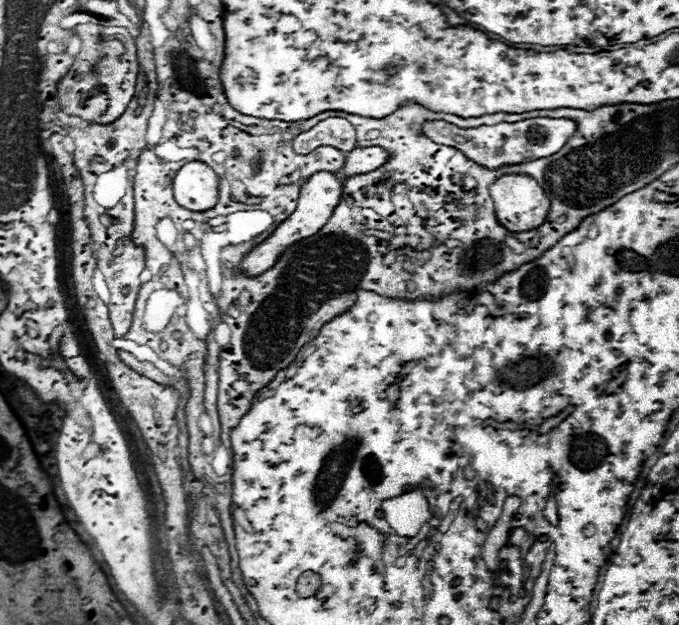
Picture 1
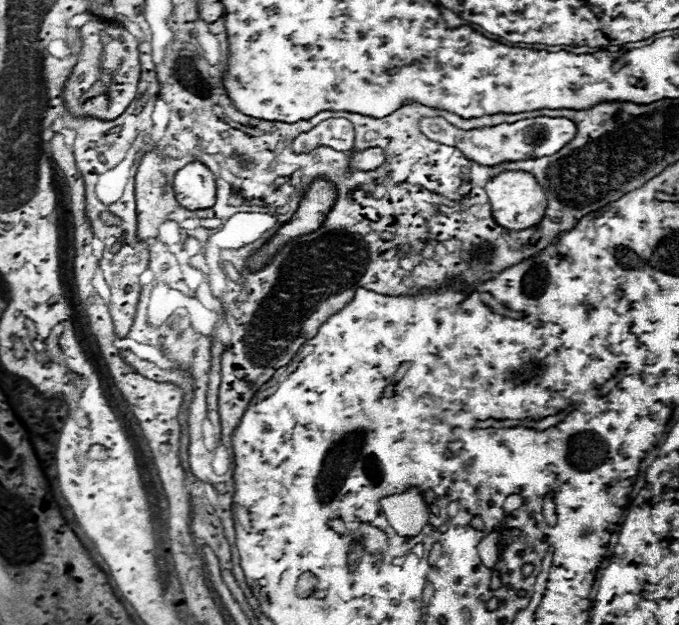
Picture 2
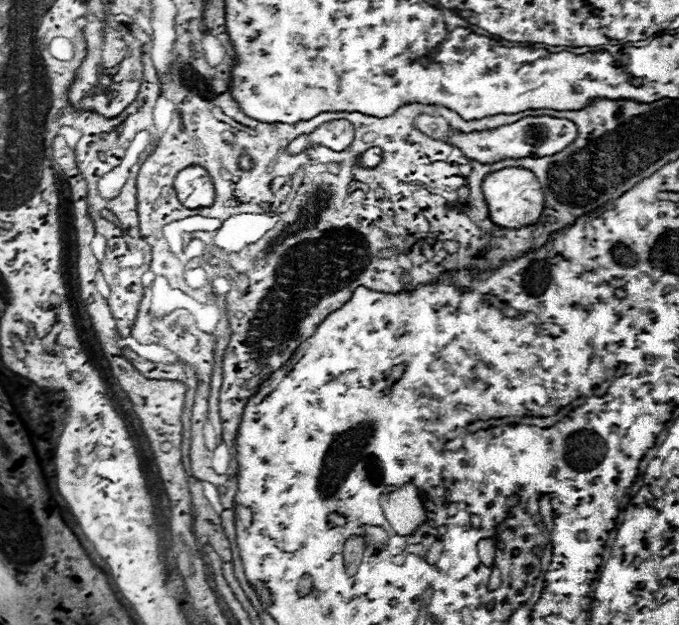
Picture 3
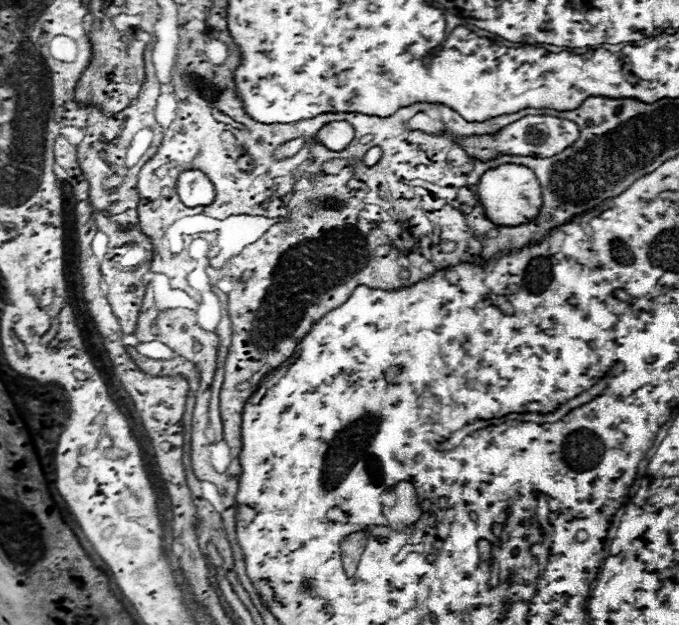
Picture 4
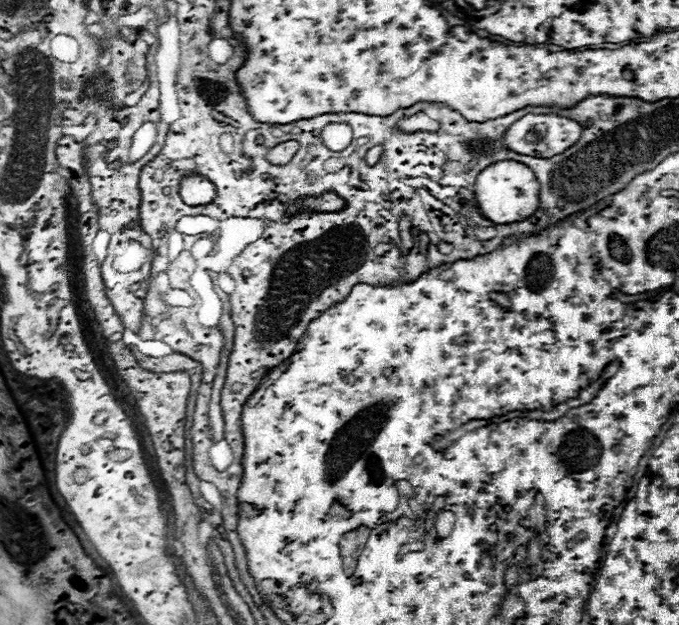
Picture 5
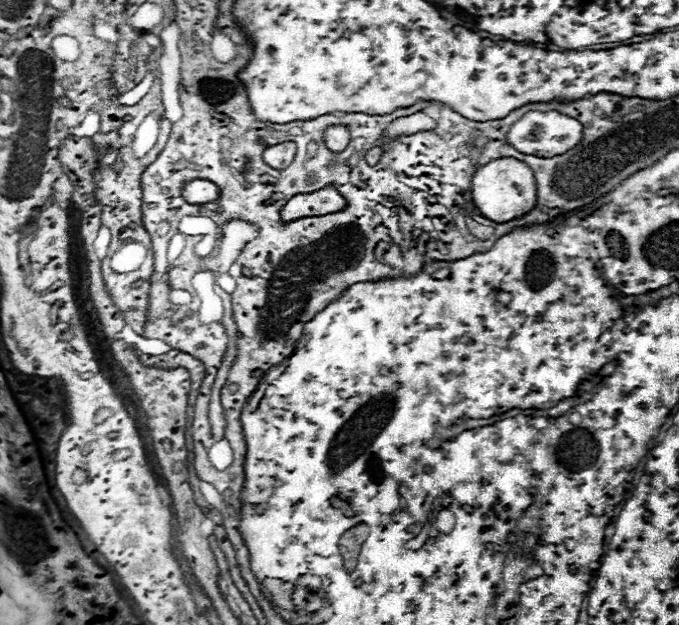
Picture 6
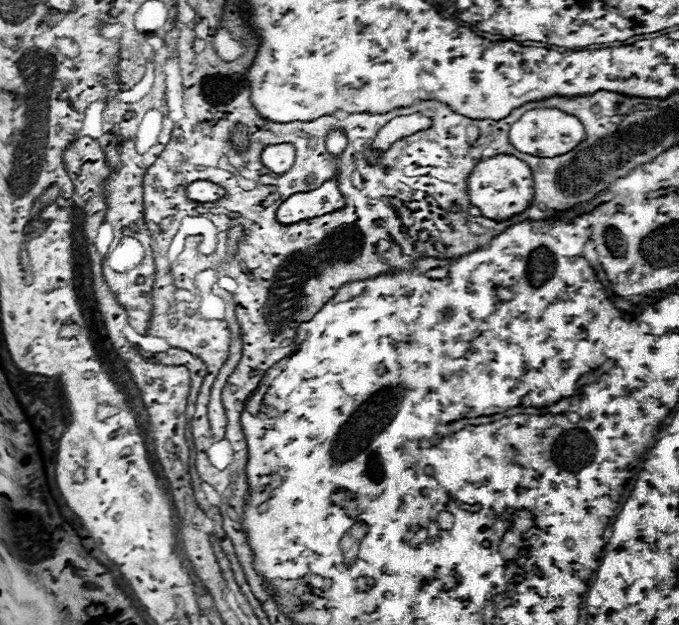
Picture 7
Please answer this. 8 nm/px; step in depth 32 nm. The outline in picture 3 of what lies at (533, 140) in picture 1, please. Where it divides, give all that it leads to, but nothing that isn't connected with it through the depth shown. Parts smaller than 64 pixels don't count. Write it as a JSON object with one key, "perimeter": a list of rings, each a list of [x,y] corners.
{"perimeter":[[[420,114],[414,120],[414,126],[422,130],[424,134],[432,138],[442,138],[454,146],[458,146],[468,158],[478,160],[482,164],[496,162],[502,158],[542,158],[542,156],[554,156],[562,152],[568,144],[572,144],[578,138],[578,128],[572,120],[566,118],[552,118],[552,116],[526,116],[514,124],[500,126],[496,130],[486,130],[486,132],[470,132],[470,134],[460,134],[450,130],[446,120],[442,118],[432,118],[428,114]]]}

